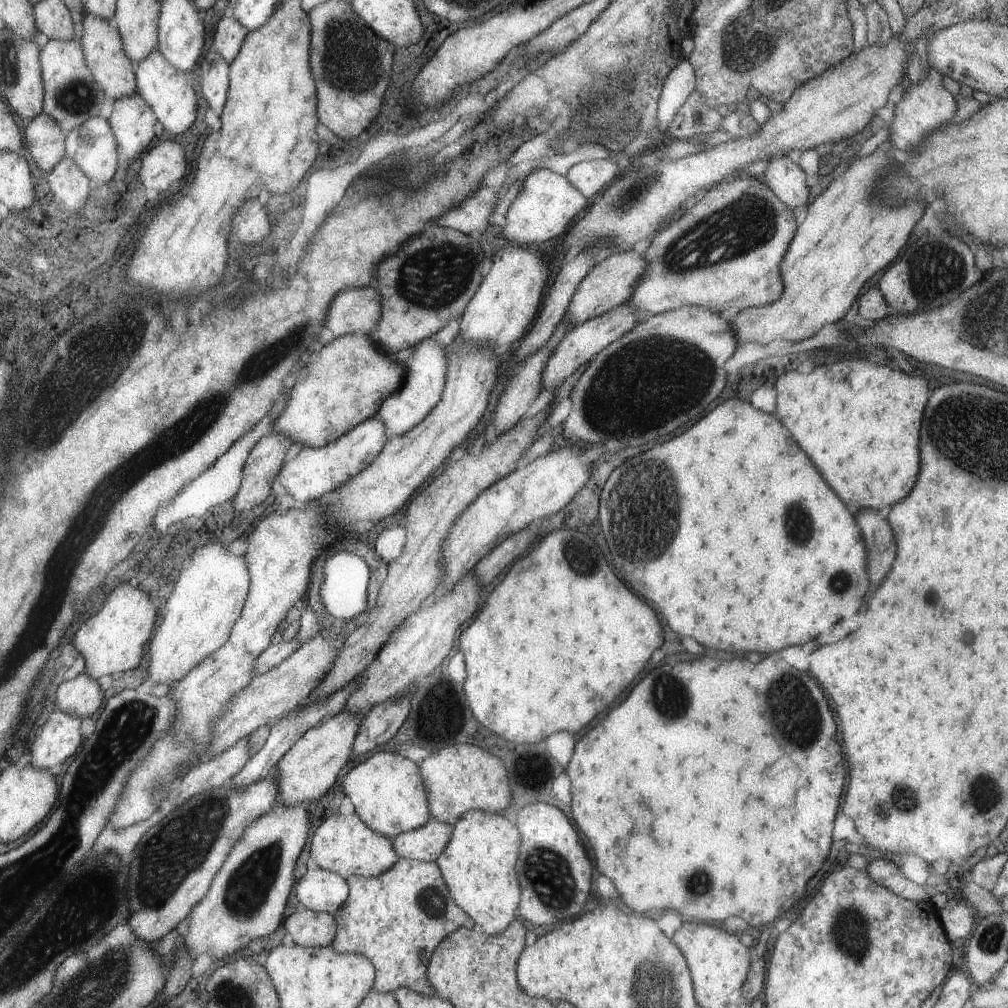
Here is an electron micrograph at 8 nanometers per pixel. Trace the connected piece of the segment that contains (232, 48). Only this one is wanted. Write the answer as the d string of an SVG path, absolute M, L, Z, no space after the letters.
M224 17L219 20L217 30L211 40L210 50L230 63L240 51L243 39L247 36L248 30L241 26L235 17Z

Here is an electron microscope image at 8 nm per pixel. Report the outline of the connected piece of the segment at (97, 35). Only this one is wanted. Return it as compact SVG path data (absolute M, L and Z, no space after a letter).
M87 13L84 14L84 19L82 20L82 29L83 33L80 43L85 64L107 98L110 97L115 100L135 93L134 65L122 49L120 34L114 24L107 22L104 18L95 17L91 13Z

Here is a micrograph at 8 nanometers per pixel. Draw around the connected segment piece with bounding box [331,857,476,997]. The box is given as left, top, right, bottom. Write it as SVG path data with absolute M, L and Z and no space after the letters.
M398 857L389 870L374 877L349 875L345 878L348 886L346 901L332 914L336 922L336 933L332 947L338 953L361 953L374 966L372 990L378 993L392 993L405 987L422 997L436 994L429 984L426 968L435 947L448 934L459 927L476 928L473 919L463 912L451 898L449 889L434 862L419 862Z

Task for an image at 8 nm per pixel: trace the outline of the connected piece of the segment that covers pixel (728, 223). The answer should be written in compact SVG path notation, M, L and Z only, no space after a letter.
M745 172L705 191L677 220L655 233L645 249L638 250L646 267L626 302L573 327L560 338L543 367L541 390L552 391L553 386L563 382L575 369L580 369L610 342L629 332L645 316L675 310L683 305L699 305L712 313L728 316L749 307L762 307L775 302L782 291L778 266L795 231L795 218L791 209L758 176Z

